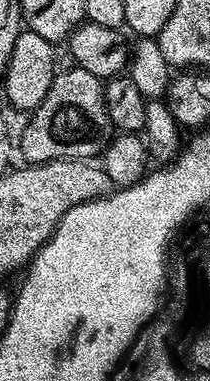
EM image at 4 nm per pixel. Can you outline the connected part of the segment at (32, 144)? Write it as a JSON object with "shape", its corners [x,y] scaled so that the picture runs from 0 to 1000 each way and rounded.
{"shape":[[[338,171],[324,186],[286,184],[262,199],[214,265],[176,289],[143,294],[110,357],[86,357],[81,386],[110,394],[133,430],[229,428],[276,417],[448,420],[538,362],[538,336],[490,262],[495,220],[443,192]]]}

